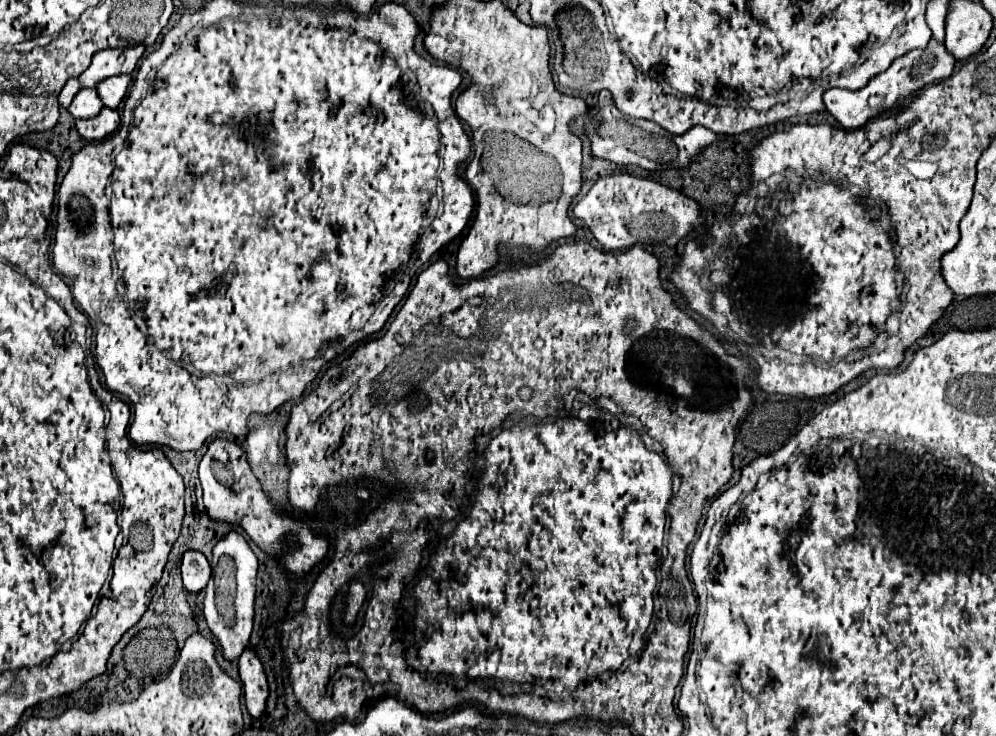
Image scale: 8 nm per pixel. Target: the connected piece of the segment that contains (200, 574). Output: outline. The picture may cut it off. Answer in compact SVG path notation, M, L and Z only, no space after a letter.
M193 550L185 552L181 572L183 572L183 586L191 594L201 592L211 578L211 566L207 558L201 552L193 552Z

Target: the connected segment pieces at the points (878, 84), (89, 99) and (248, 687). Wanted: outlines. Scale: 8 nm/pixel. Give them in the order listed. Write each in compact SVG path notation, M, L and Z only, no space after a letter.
M929 40L927 48L913 50L913 52L907 52L905 56L897 58L885 72L877 74L865 88L855 90L855 92L829 88L829 90L823 92L823 100L827 104L829 114L841 126L845 126L845 128L861 128L871 118L875 118L883 110L891 110L897 102L909 98L911 94L915 94L923 86L933 84L933 82L943 80L943 78L949 78L953 74L953 68L955 68L955 58L953 58L953 54L947 52L945 44L937 42L937 40Z
M83 88L71 102L71 106L67 108L69 114L79 120L79 118L95 118L101 112L103 104L101 98L97 96L95 88Z
M247 648L239 658L239 676L243 682L243 694L245 694L245 706L253 720L259 720L265 712L269 686L265 678L265 670L255 656L251 648Z

